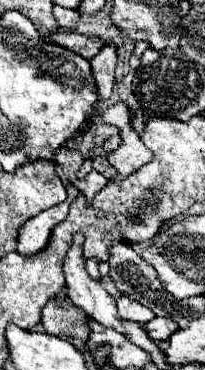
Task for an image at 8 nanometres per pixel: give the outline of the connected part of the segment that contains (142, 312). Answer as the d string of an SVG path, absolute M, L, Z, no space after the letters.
M121 296L121 298L117 300L117 306L119 306L119 316L121 316L121 318L133 320L133 322L137 322L137 324L141 324L141 326L145 326L149 320L155 318L155 314L153 314L149 308L141 306L141 304L137 304L135 300L125 298L125 296Z

